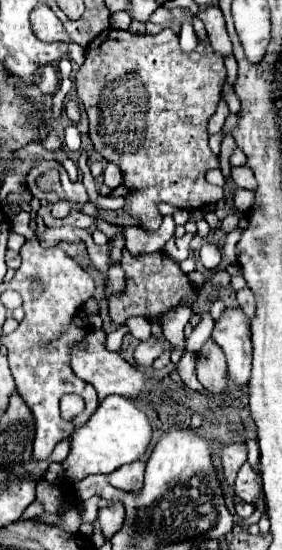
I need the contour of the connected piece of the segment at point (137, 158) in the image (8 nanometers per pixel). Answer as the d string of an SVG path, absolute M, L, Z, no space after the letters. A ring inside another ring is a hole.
M108 29L108 31L102 31L88 47L86 47L86 61L84 65L78 69L78 75L76 75L76 91L78 91L78 99L82 101L84 109L86 109L86 115L88 115L88 121L90 121L90 139L94 143L94 149L110 163L116 163L122 173L124 173L124 183L130 185L134 191L130 195L126 195L126 207L122 209L124 213L132 215L132 217L138 217L140 219L140 227L146 229L146 231L156 231L160 227L160 217L158 217L158 211L156 211L156 205L160 201L170 201L174 207L178 209L204 209L204 205L210 205L210 203L218 203L222 197L224 197L224 189L222 187L214 187L206 181L206 171L210 169L216 169L220 167L220 159L218 155L214 155L208 147L208 119L214 115L216 111L216 105L220 103L220 89L224 85L224 79L226 79L226 69L224 69L224 57L214 53L214 49L210 47L208 41L198 41L196 49L192 53L184 53L178 45L178 37L174 31L170 29L164 29L162 33L158 35L134 35L130 31L118 31L118 29Z

